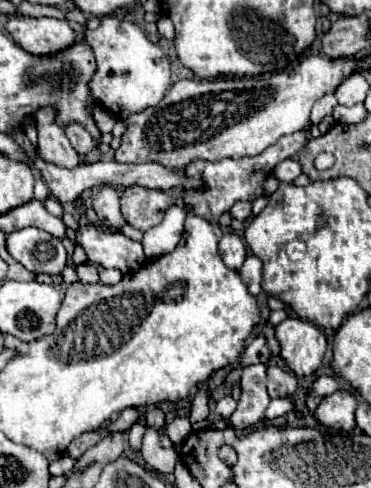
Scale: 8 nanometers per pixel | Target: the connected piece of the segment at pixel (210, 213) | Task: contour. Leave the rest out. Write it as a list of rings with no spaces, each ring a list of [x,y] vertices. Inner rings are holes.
[[[299,130],[295,134],[289,134],[285,138],[281,138],[277,144],[269,146],[267,150],[263,150],[261,154],[253,156],[253,158],[223,158],[219,162],[209,162],[209,160],[193,160],[187,168],[185,174],[189,176],[201,176],[205,178],[205,182],[209,182],[209,190],[201,190],[201,194],[185,194],[185,202],[189,206],[189,212],[195,216],[201,216],[209,222],[217,222],[219,216],[223,212],[229,212],[231,206],[237,200],[249,200],[253,202],[255,198],[259,198],[265,190],[263,190],[263,182],[267,180],[267,176],[273,172],[273,168],[285,160],[285,158],[293,158],[297,156],[297,152],[305,146],[307,142],[307,130]]]

